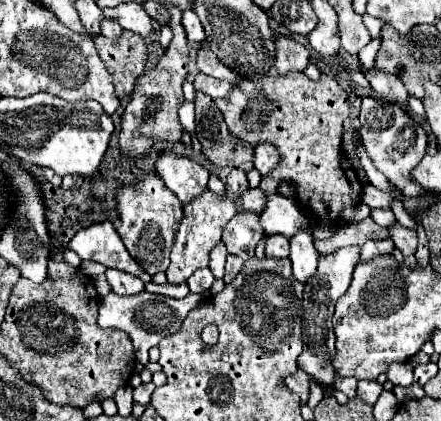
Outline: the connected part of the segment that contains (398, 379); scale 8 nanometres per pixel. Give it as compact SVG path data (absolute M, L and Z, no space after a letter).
M409 361L405 363L391 363L387 369L387 379L393 385L411 385L413 383L413 365Z

